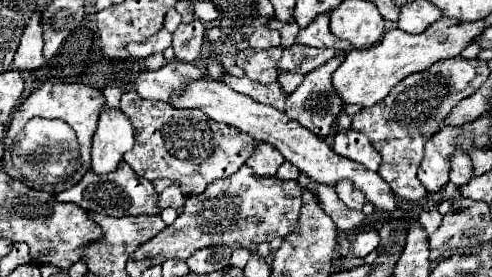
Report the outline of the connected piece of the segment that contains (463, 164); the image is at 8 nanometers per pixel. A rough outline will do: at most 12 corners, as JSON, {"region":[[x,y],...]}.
{"region":[[465,151],[451,155],[451,181],[459,187],[473,177]]}

